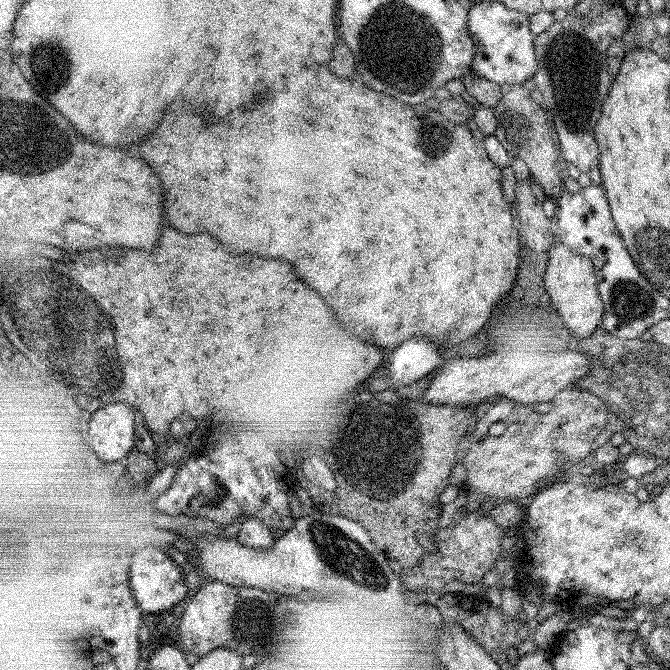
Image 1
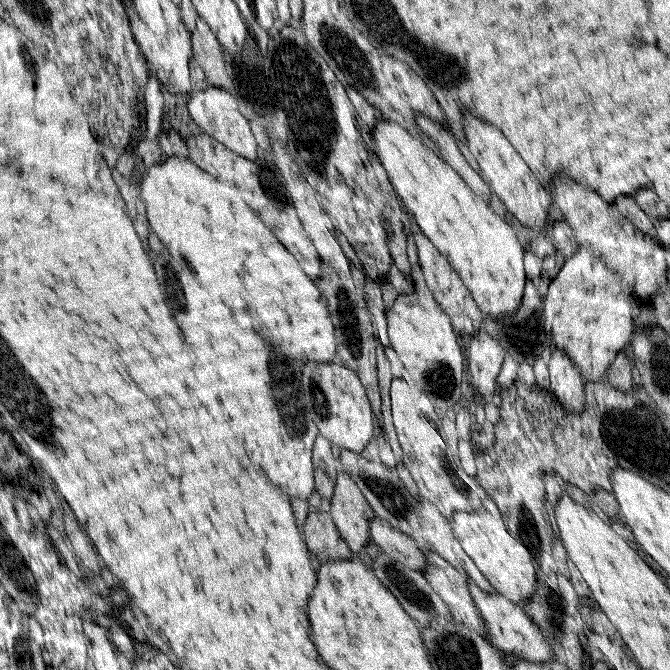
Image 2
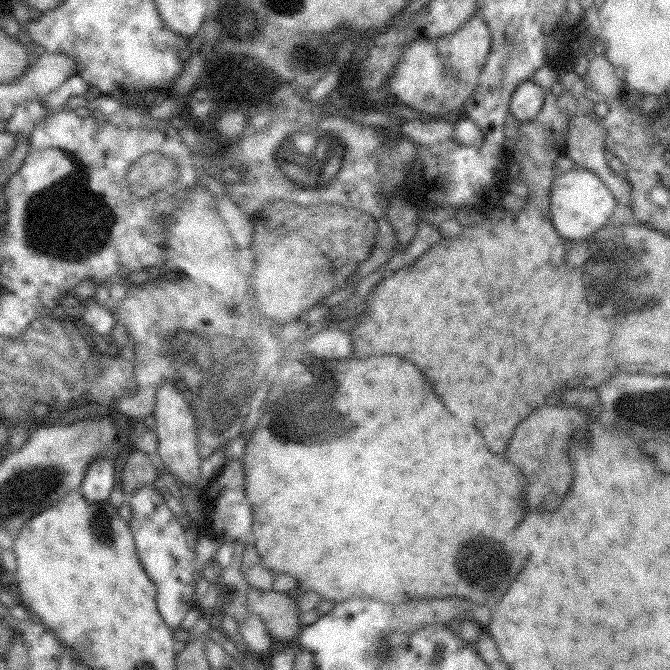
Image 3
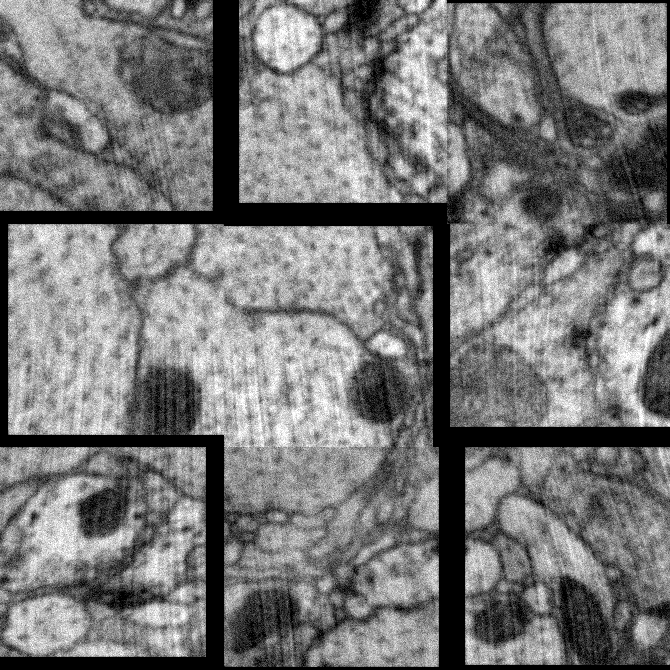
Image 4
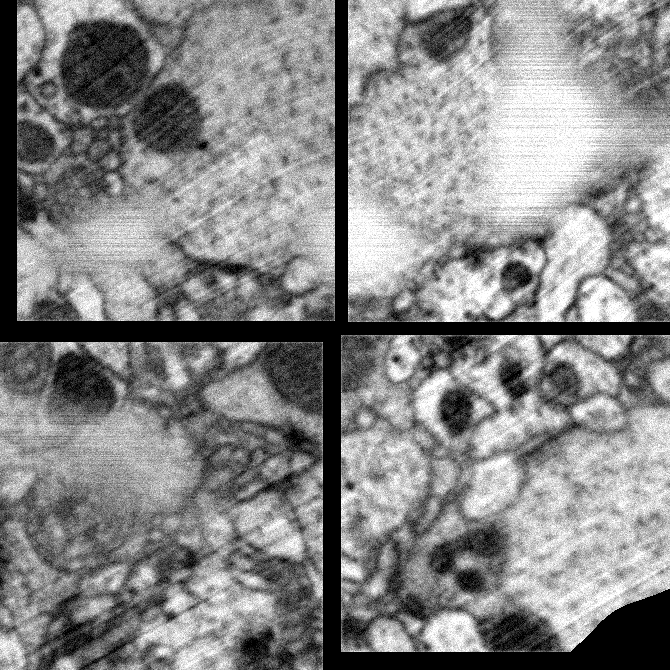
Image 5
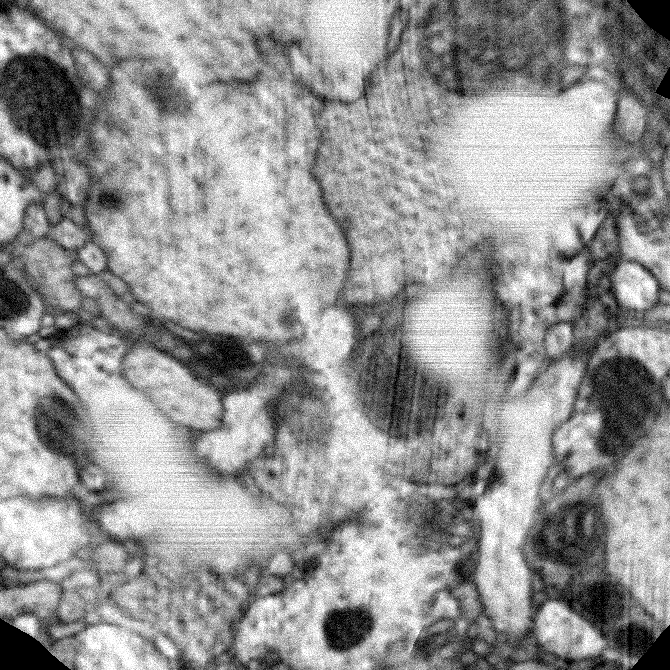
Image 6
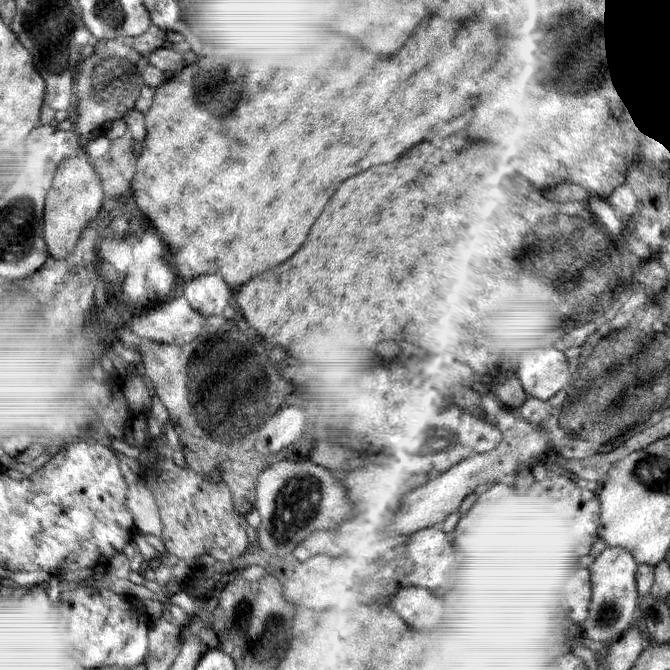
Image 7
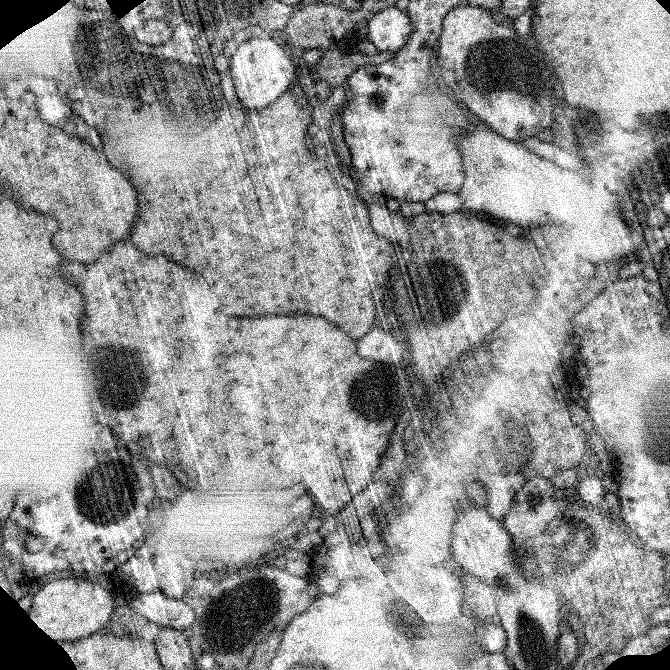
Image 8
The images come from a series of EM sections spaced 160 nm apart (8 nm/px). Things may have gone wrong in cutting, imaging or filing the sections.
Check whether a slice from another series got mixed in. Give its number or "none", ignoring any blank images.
2

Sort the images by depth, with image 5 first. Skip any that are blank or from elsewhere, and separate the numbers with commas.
5, 7, 1, 6, 8, 4, 3

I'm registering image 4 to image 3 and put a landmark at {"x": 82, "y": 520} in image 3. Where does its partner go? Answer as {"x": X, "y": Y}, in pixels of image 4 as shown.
{"x": 531, "y": 627}

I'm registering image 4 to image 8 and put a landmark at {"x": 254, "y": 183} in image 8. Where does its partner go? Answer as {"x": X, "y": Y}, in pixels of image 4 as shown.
{"x": 279, "y": 149}

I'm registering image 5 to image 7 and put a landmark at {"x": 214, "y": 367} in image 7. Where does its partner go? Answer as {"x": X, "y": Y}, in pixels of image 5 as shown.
{"x": 295, "y": 359}

